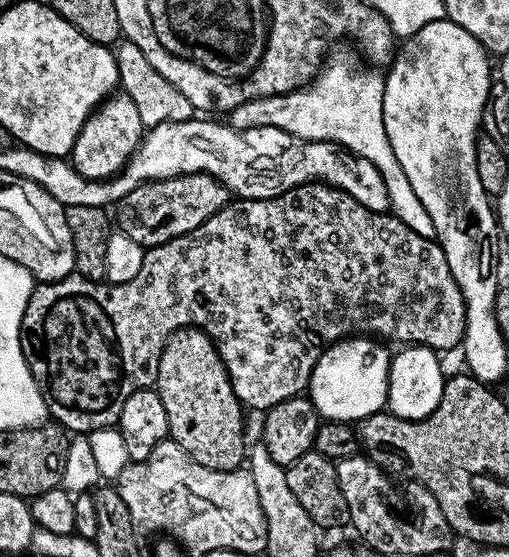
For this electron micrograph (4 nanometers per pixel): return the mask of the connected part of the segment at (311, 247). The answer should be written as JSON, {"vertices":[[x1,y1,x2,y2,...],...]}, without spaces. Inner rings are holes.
{"vertices":[[309,183,300,185,290,193,284,193,280,197,271,197,270,199,262,199,261,201,246,201,243,199,233,200,231,203,222,206,217,213,210,219,206,219,206,223,202,223,194,231,190,231,186,235,178,235,174,239,170,239,161,245,151,246,145,252,142,259,142,267,138,270,138,275,134,275,134,279,130,279,130,283,122,283,121,285,110,285,104,281,91,281,79,275,71,277,63,277,61,281,46,281,37,284,32,290,30,299,26,303,26,311,22,315,22,327,20,328,20,342,22,343,22,355,26,359,26,363,30,367,30,371,34,375,34,379,40,388,40,394,44,400,44,408,50,414,51,420,55,424,63,427,65,430,71,431,76,435,87,435,95,431,95,429,110,429,119,422,120,412,126,399,130,398,134,392,145,387,155,386,156,376,158,375,158,359,162,355,162,351,166,347,166,343,171,339,172,334,180,329,189,327,199,327,204,333,216,344,218,355,222,359,222,363,228,372,230,383,234,387,234,395,240,400,241,406,247,407,249,410,260,409,259,411,267,411,278,403,282,403,291,397,301,396,307,390,308,380,314,371,314,363,318,363,318,359,328,346,333,345,335,341,343,341,345,337,353,335,369,335,373,333,376,337,385,337,388,341,400,341,399,343,411,343,413,345,424,345,435,351,443,351,442,349,452,349,461,344,464,339,464,324,466,323,466,307,462,299,462,291,458,287,458,283,454,283,454,275,450,275,450,263,446,263,446,255,442,251,442,247,436,240,431,237,423,237,415,233,410,227,406,227,406,223,402,223,399,217,391,212,375,213,366,207,362,207,362,203,358,203,358,199,351,197,349,193,342,193,339,189,332,188,327,183]]}

